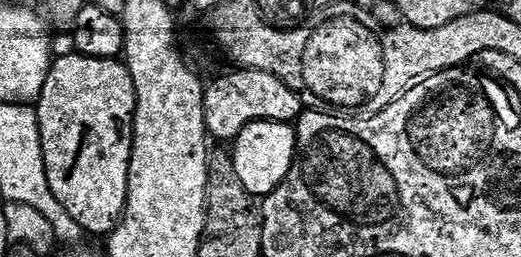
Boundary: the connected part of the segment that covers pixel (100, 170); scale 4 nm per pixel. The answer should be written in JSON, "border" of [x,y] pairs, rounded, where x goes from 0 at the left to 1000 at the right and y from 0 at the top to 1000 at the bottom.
{"border":[[[152,206],[123,214],[92,272],[88,331],[67,405],[77,475],[81,611],[88,626],[88,689],[107,778],[150,860],[171,918],[205,922],[238,833],[246,778],[246,661],[253,607],[253,463],[261,447],[257,315],[228,226],[182,230]]]}

